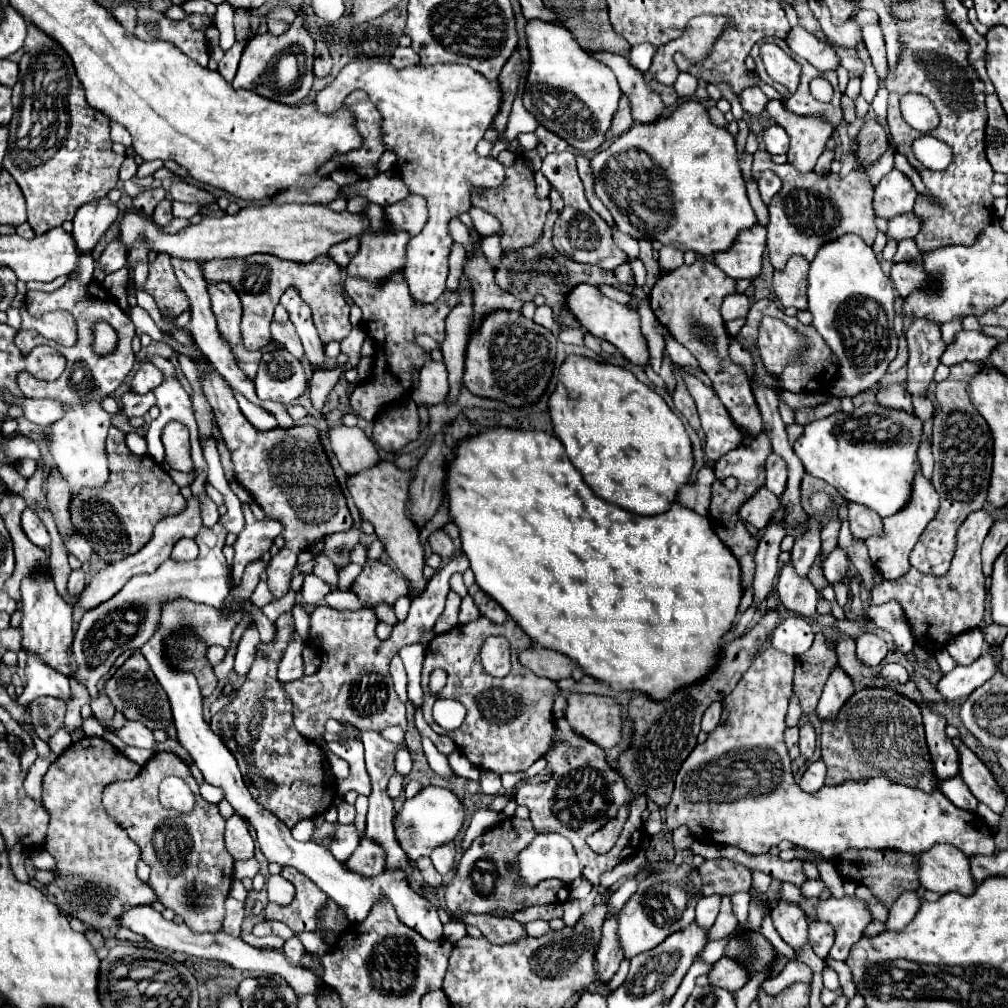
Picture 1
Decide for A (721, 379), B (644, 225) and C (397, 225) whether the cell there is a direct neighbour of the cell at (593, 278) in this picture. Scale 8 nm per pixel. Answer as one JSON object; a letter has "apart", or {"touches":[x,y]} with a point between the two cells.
{"A":"apart","B":"apart","C":"apart"}

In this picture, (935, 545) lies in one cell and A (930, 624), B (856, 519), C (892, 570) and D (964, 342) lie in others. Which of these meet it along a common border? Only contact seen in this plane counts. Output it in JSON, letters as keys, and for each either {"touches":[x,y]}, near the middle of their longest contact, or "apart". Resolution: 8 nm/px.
{"A":{"touches":[952,554]},"B":"apart","C":{"touches":[929,523]},"D":{"touches":[968,361]}}

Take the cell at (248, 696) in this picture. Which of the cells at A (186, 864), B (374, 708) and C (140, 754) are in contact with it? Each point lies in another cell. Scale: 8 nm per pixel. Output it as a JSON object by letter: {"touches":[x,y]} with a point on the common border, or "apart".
{"A":"apart","B":{"touches":[293,715]},"C":"apart"}

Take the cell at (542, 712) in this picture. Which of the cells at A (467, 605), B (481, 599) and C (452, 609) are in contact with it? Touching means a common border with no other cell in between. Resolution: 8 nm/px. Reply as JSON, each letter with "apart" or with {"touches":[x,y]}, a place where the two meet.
{"A":{"touches":[469,621]},"B":{"touches":[493,621]},"C":{"touches":[448,630]}}

